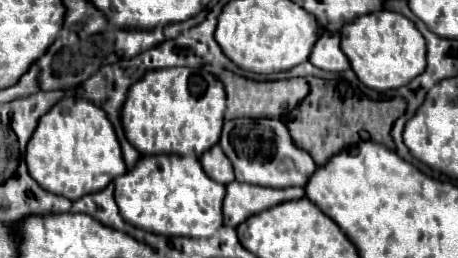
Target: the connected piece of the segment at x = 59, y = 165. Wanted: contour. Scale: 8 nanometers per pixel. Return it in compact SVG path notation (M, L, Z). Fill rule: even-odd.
M64 97L38 123L26 147L30 177L46 191L70 201L104 189L112 179L126 173L120 143L106 113L86 101Z

